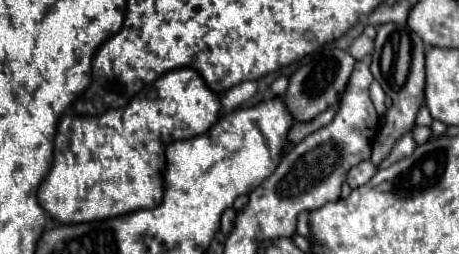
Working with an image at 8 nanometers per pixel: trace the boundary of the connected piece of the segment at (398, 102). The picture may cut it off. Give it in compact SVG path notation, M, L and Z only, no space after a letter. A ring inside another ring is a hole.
M384 23L378 27L376 31L376 39L374 39L374 53L372 53L372 63L370 63L370 71L374 75L374 79L382 85L382 89L386 91L386 95L392 99L392 107L386 113L386 125L384 129L378 133L378 145L372 147L372 157L370 161L374 165L378 165L390 151L390 147L394 145L394 141L408 129L412 129L414 119L418 109L424 105L424 87L426 87L426 73L424 73L424 43L422 39L410 31L408 27L400 27L394 23ZM404 43L408 47L408 51L404 51ZM390 45L392 47L392 57L386 57L384 47ZM408 53L408 61L406 61L406 71L404 69L404 61L400 61L400 55Z

